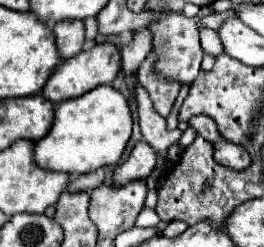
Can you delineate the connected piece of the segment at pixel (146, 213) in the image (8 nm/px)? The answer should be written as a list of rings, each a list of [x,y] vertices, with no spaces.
[[[144,206],[135,220],[137,227],[154,227],[160,222],[155,210]]]

